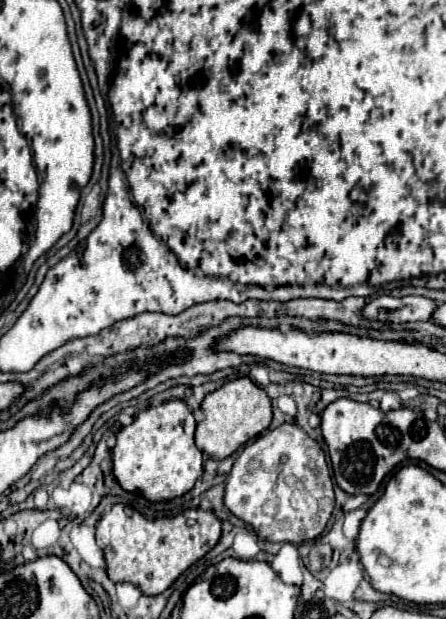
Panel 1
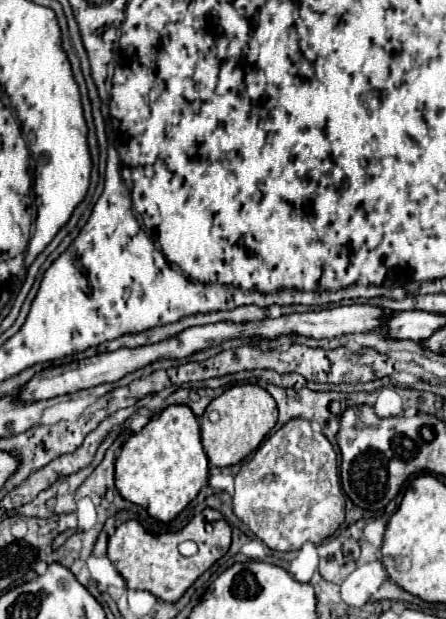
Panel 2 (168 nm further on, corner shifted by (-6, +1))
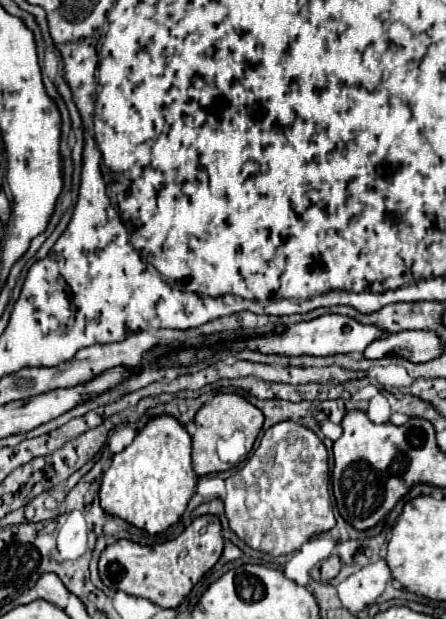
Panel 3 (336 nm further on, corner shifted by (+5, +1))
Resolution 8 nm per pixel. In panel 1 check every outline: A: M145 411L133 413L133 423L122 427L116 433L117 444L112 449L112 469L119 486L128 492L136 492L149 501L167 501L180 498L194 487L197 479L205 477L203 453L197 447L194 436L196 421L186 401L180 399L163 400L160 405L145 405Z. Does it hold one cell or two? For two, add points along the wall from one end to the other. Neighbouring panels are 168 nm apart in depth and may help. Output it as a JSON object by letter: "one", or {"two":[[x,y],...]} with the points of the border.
{"A":"one"}

